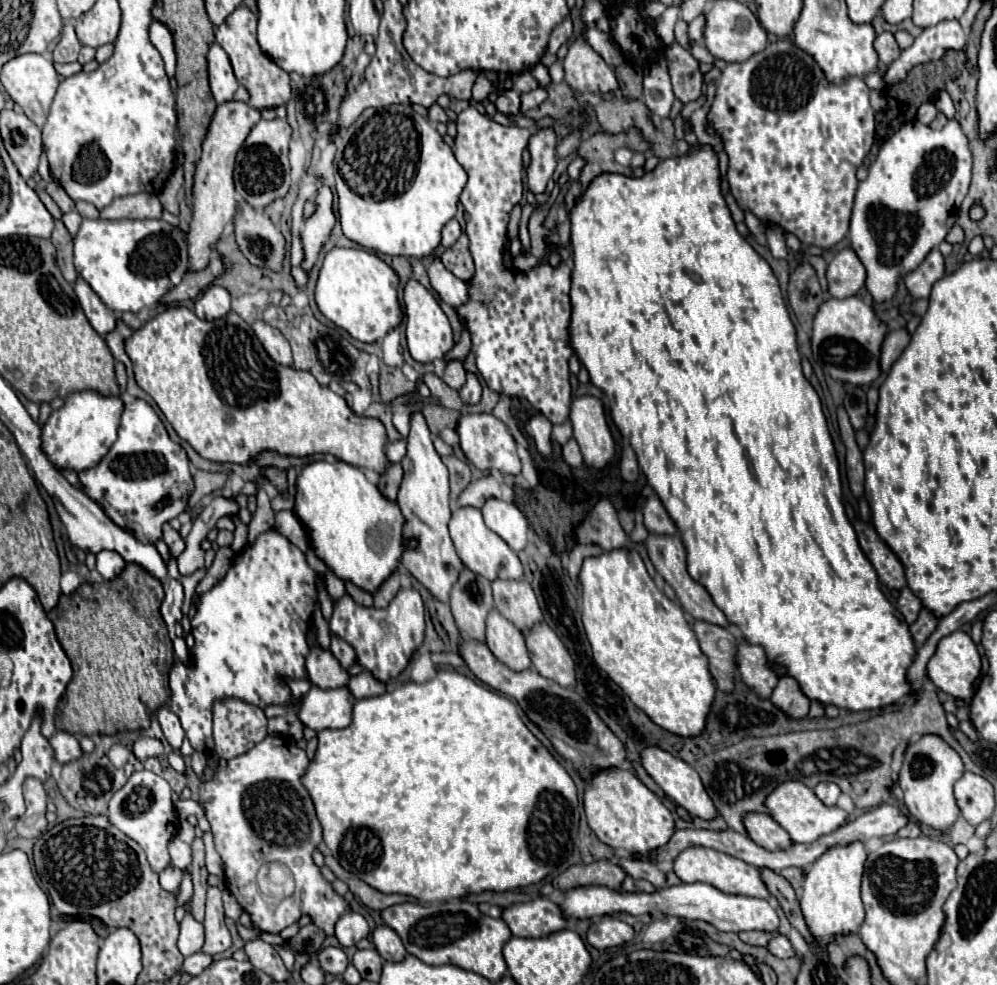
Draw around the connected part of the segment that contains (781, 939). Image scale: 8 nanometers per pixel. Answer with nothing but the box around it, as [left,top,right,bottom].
[767,934,795,958]

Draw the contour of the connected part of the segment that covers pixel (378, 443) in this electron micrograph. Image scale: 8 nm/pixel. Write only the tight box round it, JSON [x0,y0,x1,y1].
[125,306,389,474]

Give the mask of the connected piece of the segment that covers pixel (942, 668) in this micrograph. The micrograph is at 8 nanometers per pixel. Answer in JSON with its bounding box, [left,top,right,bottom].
[927,630,981,700]

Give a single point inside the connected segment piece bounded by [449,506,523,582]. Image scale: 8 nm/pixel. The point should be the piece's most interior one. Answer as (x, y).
(483, 552)

